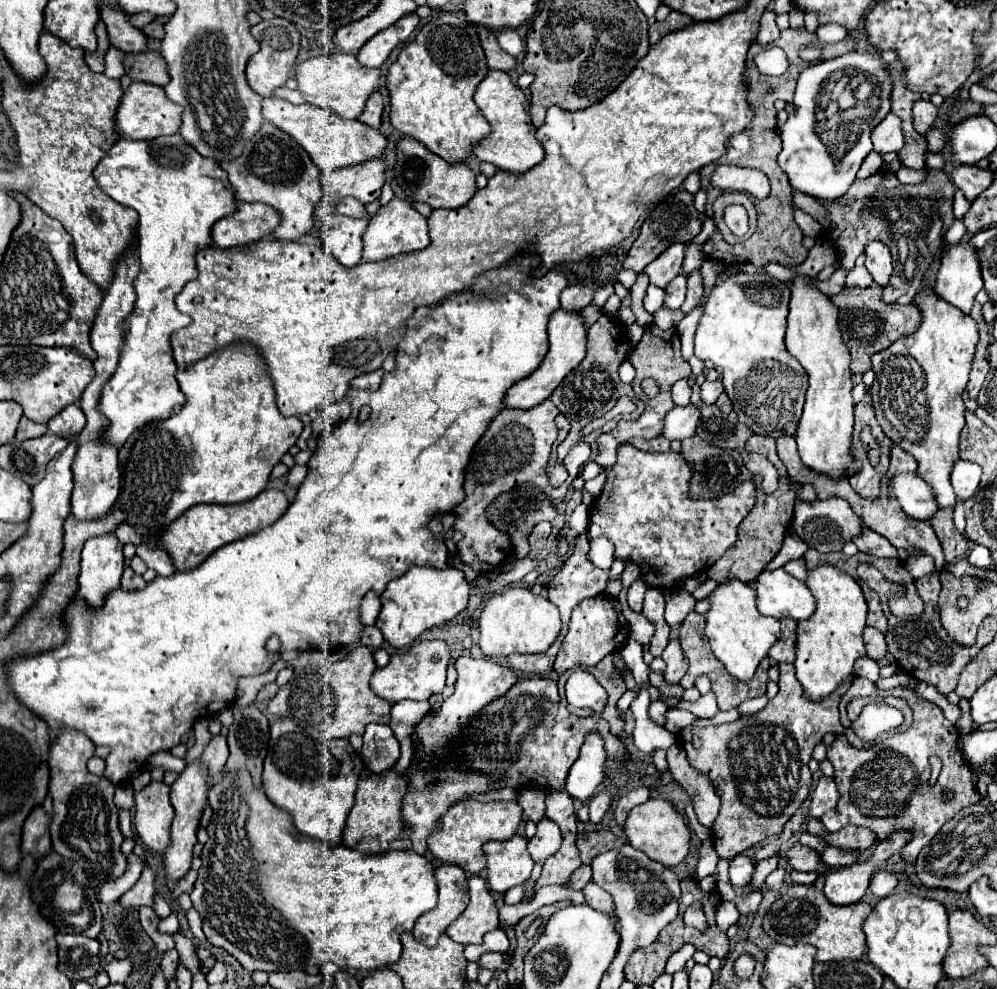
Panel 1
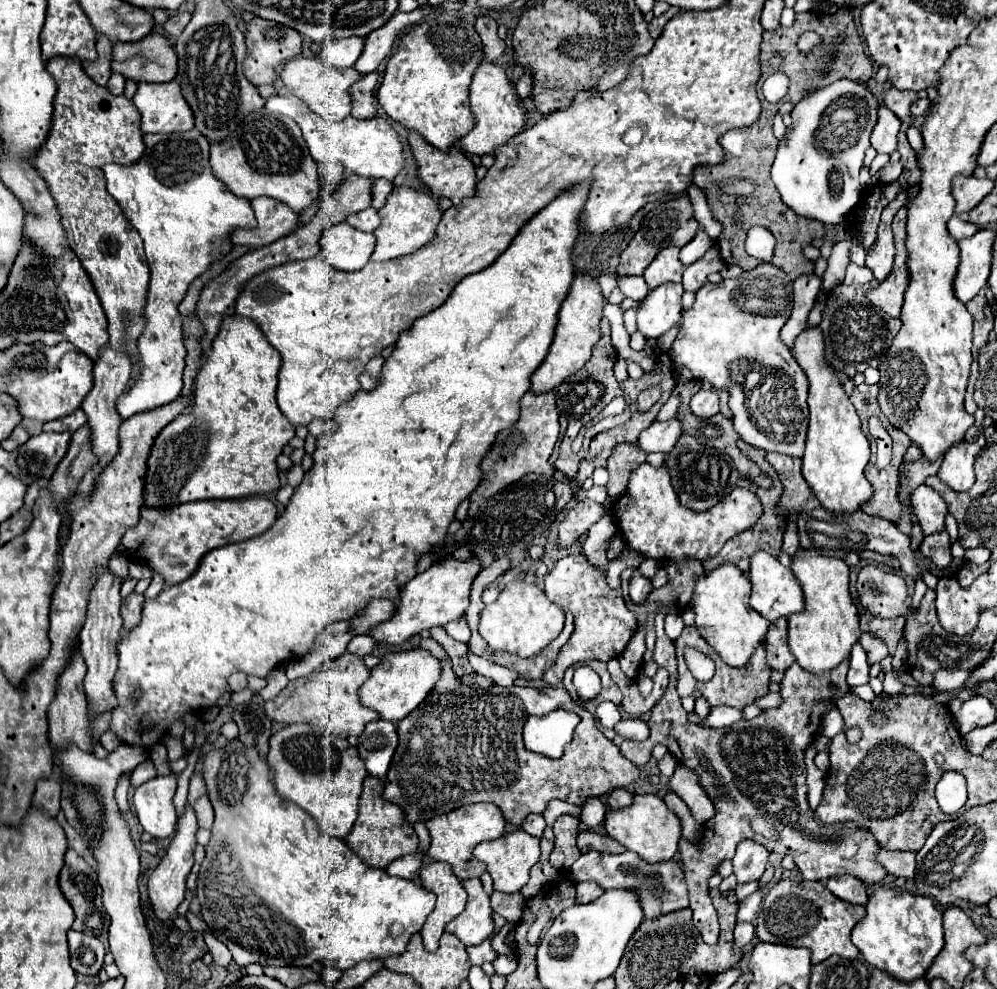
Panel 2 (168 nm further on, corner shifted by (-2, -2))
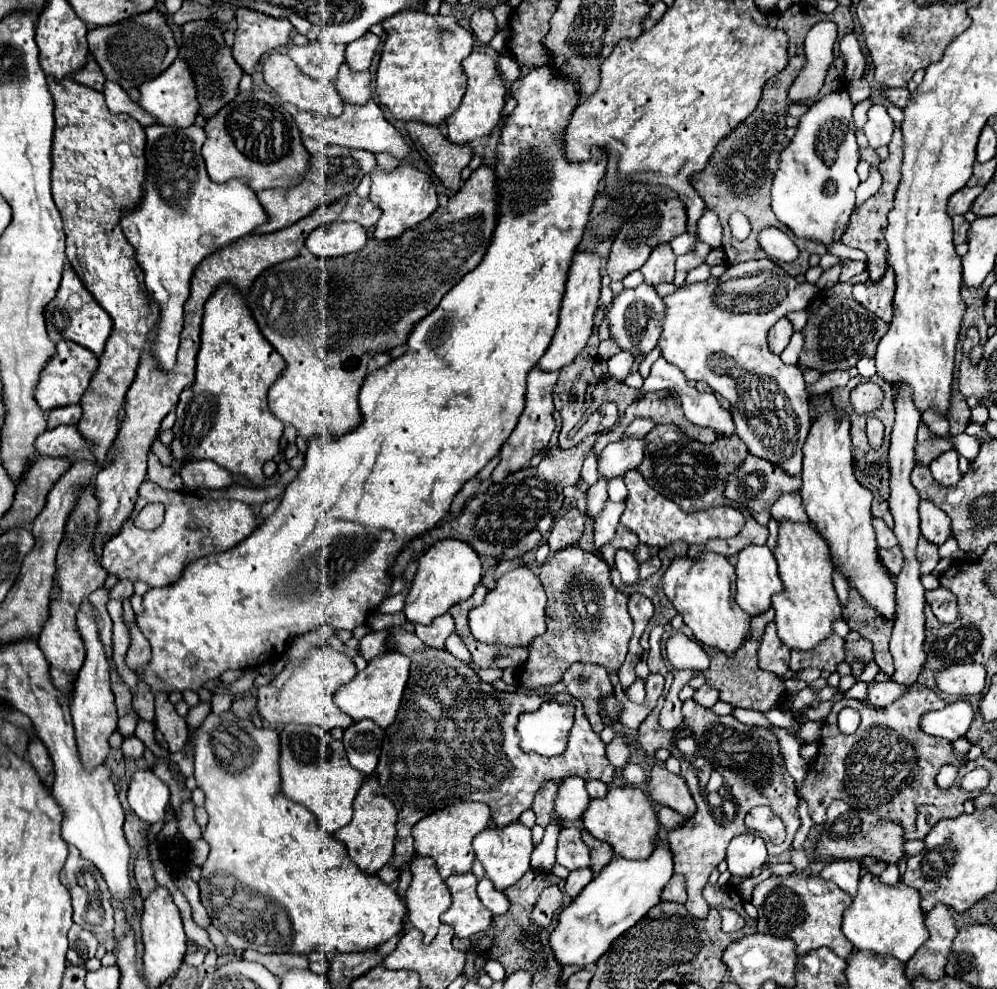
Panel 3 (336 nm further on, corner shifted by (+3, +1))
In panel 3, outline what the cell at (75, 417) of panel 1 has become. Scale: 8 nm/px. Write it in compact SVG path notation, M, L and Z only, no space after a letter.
M68 405L68 407L56 407L48 411L48 429L54 429L58 425L76 425L82 417L80 405Z

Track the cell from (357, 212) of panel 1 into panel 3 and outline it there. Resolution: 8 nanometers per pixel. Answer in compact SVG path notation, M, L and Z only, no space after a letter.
M350 193L346 197L346 205L338 217L340 221L354 221L360 223L364 229L374 227L376 221L380 219L380 209L372 205L370 199L362 199L356 193Z

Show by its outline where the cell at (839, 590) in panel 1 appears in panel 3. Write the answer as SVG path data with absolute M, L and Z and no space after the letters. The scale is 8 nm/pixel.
M780 521L774 557L778 561L778 575L784 585L782 593L772 595L778 637L790 649L812 649L832 633L832 621L842 617L842 607L832 585L834 567L828 555L828 545L810 523Z

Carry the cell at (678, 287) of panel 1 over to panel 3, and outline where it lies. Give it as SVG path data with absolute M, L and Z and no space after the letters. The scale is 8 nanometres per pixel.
M638 285L634 289L622 289L620 295L614 297L610 309L606 311L612 339L618 343L622 351L632 351L634 357L650 353L660 337L662 317L664 317L664 301L658 297L652 285Z

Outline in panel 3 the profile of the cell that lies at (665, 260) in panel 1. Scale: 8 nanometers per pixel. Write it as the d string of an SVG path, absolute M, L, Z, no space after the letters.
M658 245L652 249L648 261L642 265L642 275L648 285L658 285L658 283L672 283L674 281L674 263L676 255L672 253L670 245Z

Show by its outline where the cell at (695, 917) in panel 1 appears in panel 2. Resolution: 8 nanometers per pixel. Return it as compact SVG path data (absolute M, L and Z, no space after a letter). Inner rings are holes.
M659 612L655 616L657 644L653 660L659 666L665 666L671 674L667 696L659 700L659 708L651 710L651 736L645 742L625 740L619 748L623 756L651 756L651 748L657 742L665 744L681 764L693 768L693 772L699 774L701 786L715 802L717 814L713 816L713 822L705 822L703 828L703 852L697 852L697 848L685 838L681 838L679 842L679 856L683 860L683 872L689 886L689 908L693 910L693 926L701 932L703 940L707 944L717 942L717 910L713 908L709 898L707 878L713 876L713 868L719 862L733 858L737 844L745 838L765 844L769 852L793 856L793 860L799 864L803 880L829 880L833 876L851 874L863 882L881 882L887 872L873 860L879 844L871 836L871 832L849 822L849 828L847 824L837 824L837 828L831 826L831 834L819 834L821 826L813 820L813 812L809 810L809 806L803 808L803 792L807 792L803 754L805 748L815 740L815 734L819 734L823 714L837 708L837 698L849 690L845 682L849 660L841 662L835 670L823 676L803 672L795 662L785 670L785 676L779 684L779 694L783 698L781 706L765 710L753 720L739 720L727 728L711 730L689 722L685 718L685 710L679 708L679 694L675 692L675 646L663 630L663 620L665 614ZM755 818L767 820L777 830L777 838L755 834L751 828L751 820Z

